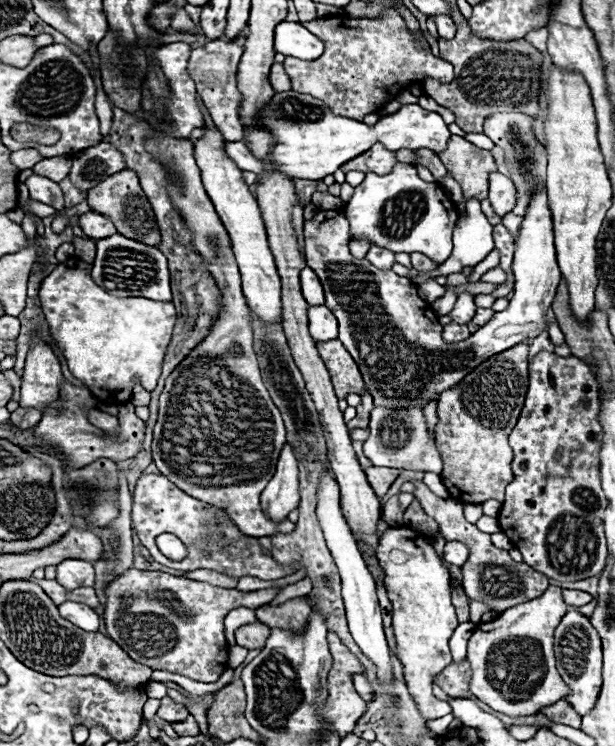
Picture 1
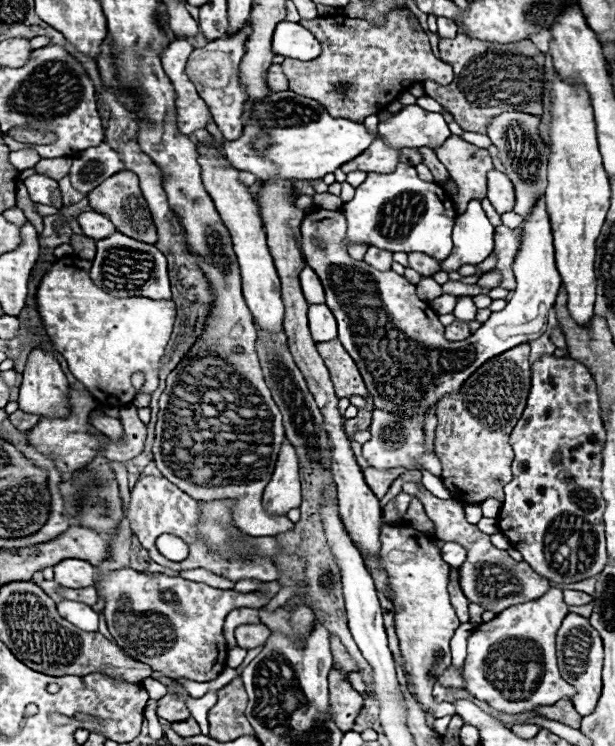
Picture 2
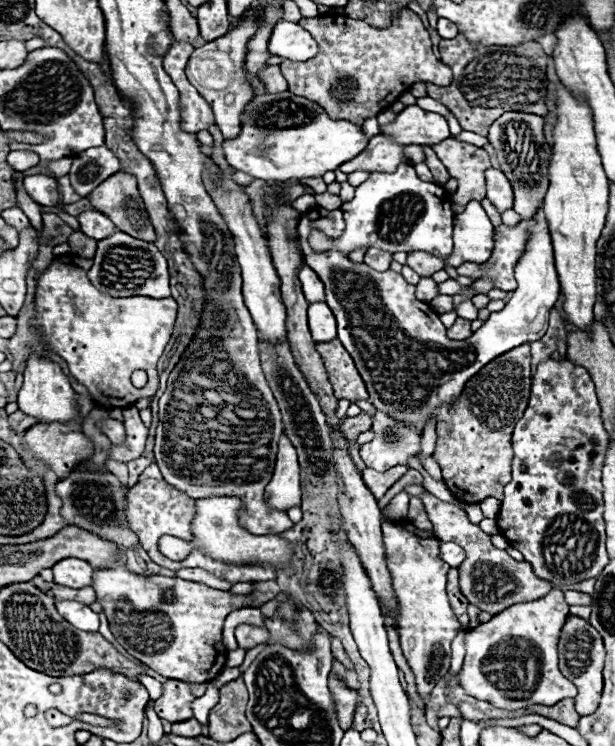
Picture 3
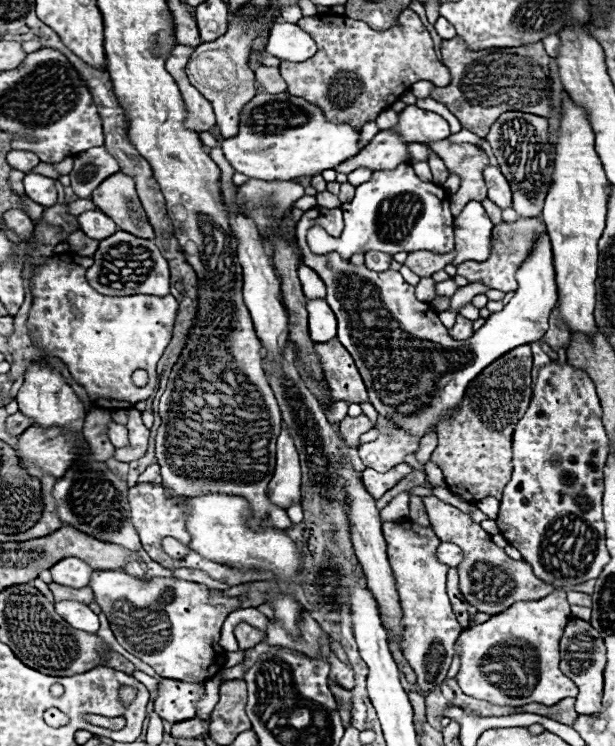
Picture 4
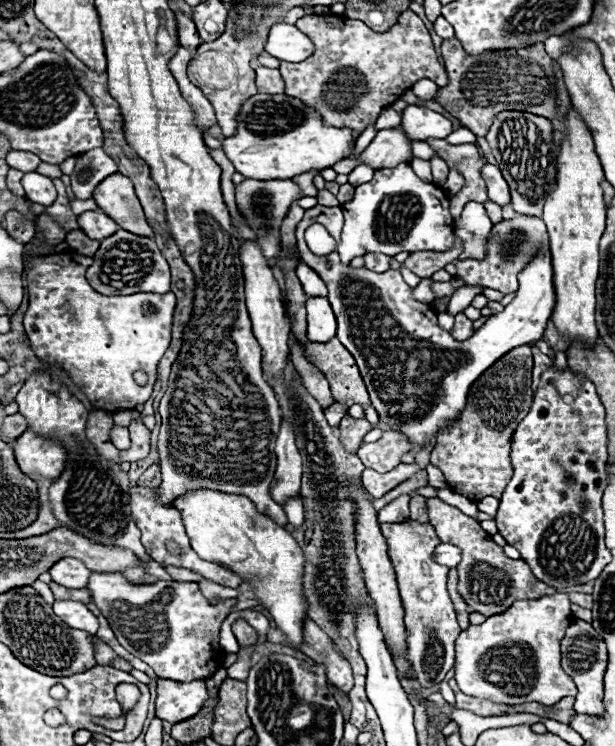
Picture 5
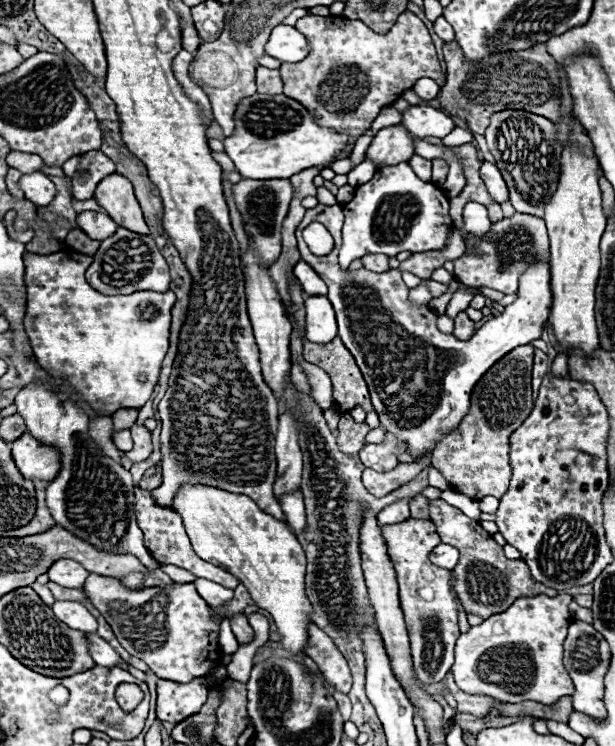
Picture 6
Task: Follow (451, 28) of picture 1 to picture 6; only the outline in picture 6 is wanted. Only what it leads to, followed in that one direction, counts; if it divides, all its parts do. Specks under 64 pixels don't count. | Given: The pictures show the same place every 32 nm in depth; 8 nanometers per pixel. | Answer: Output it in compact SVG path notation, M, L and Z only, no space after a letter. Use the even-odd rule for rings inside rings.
M442 16L434 22L434 30L436 30L436 34L438 34L444 42L452 42L452 40L454 40L454 30L452 30L452 26L450 26Z

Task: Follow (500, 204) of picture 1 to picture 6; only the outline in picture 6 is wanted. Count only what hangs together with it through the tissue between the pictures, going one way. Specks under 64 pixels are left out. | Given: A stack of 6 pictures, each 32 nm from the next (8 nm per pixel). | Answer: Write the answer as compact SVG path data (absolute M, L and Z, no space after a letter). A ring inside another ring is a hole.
M484 160L482 166L480 166L480 178L484 180L484 184L486 184L490 196L492 196L498 204L502 204L502 202L508 200L508 188L506 188L506 182L502 180L500 170L498 170L494 164L490 164L490 162Z

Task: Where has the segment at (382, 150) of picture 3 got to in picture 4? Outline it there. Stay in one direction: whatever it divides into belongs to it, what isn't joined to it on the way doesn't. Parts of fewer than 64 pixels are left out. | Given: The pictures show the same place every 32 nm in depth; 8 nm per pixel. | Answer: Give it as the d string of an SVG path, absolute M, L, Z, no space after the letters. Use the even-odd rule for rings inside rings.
M380 130L360 154L340 162L334 170L342 174L350 174L360 166L370 170L394 170L394 166L408 162L408 158L408 142L402 142L400 134L392 130Z

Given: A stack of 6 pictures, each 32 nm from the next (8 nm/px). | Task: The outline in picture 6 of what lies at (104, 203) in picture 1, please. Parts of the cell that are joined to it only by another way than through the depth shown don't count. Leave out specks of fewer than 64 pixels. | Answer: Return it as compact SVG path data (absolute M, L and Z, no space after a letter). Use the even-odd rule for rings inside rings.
M110 174L110 178L104 178L98 184L94 198L116 224L138 234L150 232L128 178L120 174Z

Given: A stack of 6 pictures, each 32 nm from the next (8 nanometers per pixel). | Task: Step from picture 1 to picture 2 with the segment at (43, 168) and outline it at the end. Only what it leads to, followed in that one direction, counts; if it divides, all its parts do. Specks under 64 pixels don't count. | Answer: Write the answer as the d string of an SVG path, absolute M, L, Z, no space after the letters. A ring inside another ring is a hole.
M72 158L40 160L36 164L36 170L38 170L38 174L46 174L46 176L50 176L54 180L60 180L60 178L64 178L70 172L70 162L72 162Z

